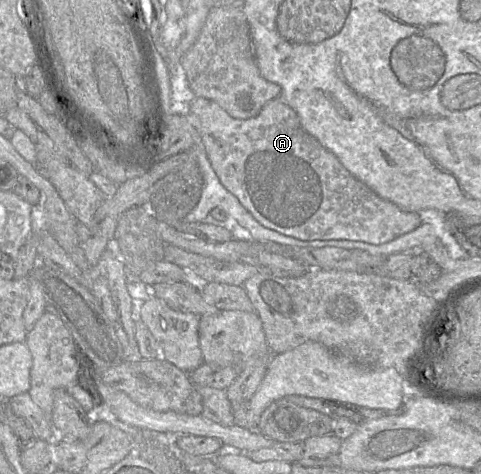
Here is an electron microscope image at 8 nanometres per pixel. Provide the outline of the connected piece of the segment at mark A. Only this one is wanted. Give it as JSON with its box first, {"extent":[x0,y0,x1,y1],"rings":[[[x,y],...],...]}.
{"extent":[190,96,422,245],"rings":[[[196,96],[191,102],[190,113],[195,114],[200,120],[201,141],[206,149],[209,161],[222,185],[240,201],[261,225],[266,228],[300,240],[352,240],[379,245],[392,241],[422,225],[419,213],[405,211],[394,203],[382,199],[365,184],[353,177],[332,152],[324,148],[318,140],[303,129],[296,112],[279,98],[267,102],[260,113],[253,118],[236,119],[231,117],[217,103]]]}

